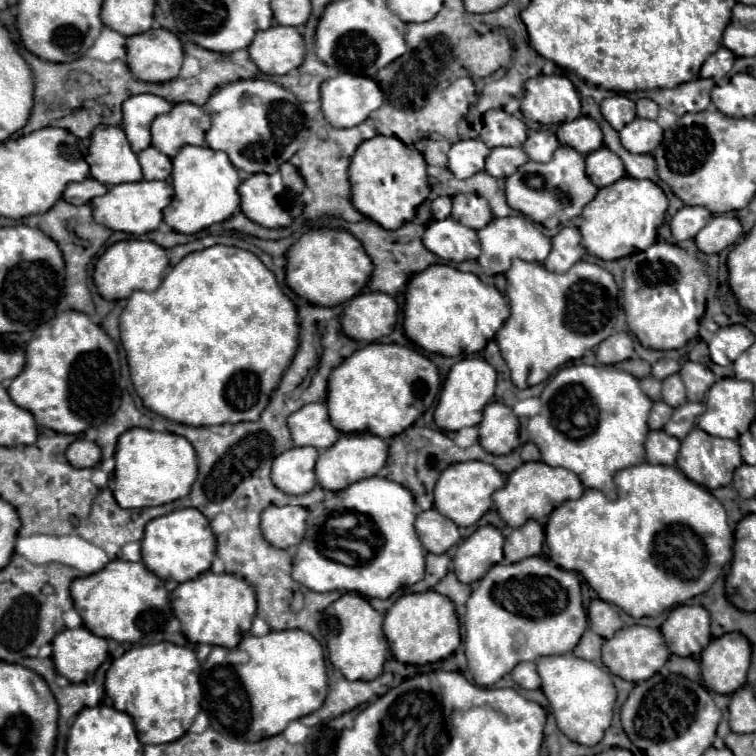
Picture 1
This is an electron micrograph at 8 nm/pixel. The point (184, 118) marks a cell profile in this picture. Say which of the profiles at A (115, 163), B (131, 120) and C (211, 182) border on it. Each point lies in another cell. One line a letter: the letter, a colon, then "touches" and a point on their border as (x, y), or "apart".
A: apart
B: touches (153, 120)
C: touches (186, 145)

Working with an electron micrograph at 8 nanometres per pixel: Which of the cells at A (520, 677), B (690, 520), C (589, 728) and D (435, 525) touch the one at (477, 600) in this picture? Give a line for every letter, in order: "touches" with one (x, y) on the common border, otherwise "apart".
A: touches (518, 663)
B: touches (561, 567)
C: touches (553, 654)
D: apart

